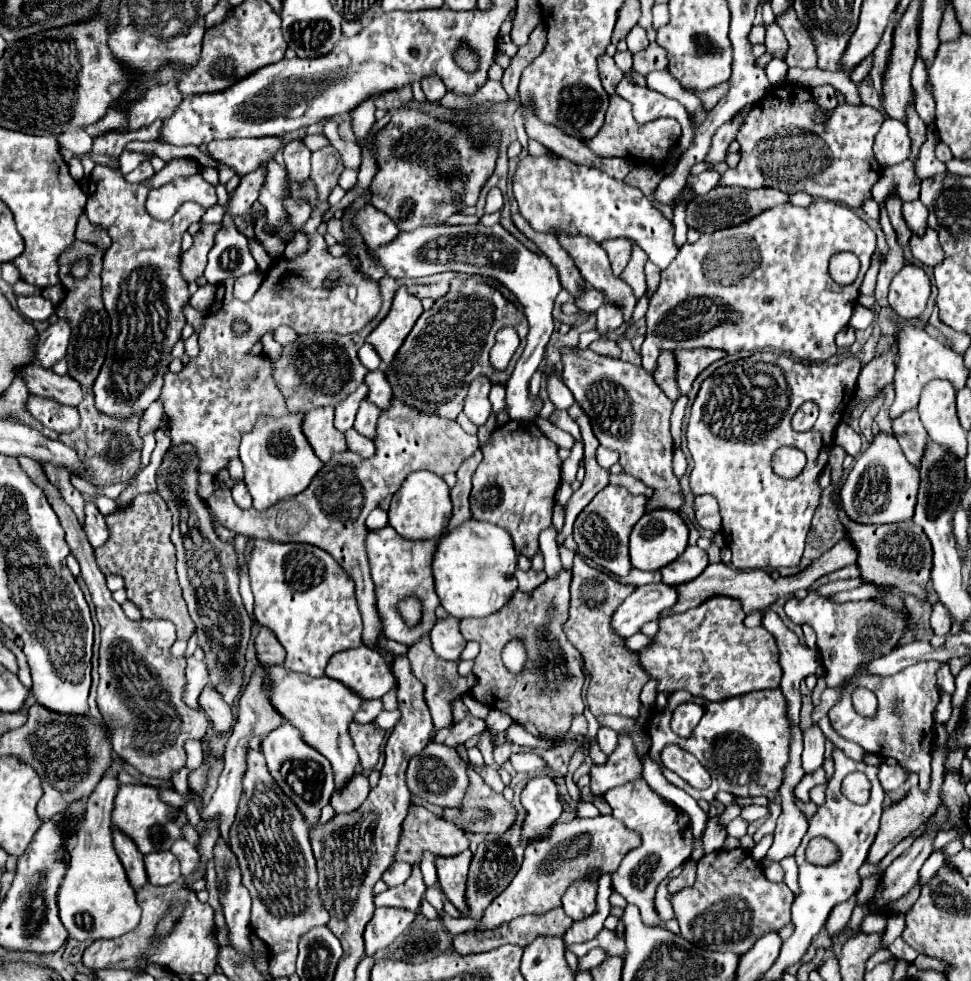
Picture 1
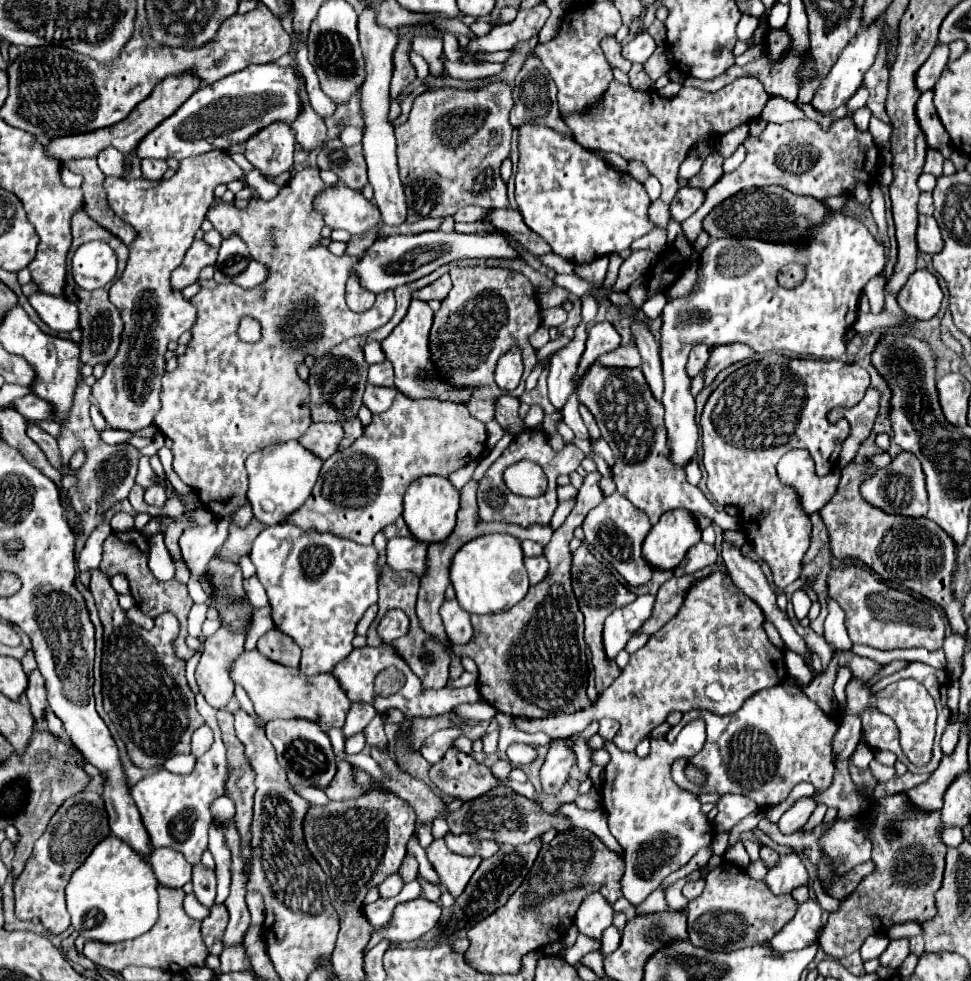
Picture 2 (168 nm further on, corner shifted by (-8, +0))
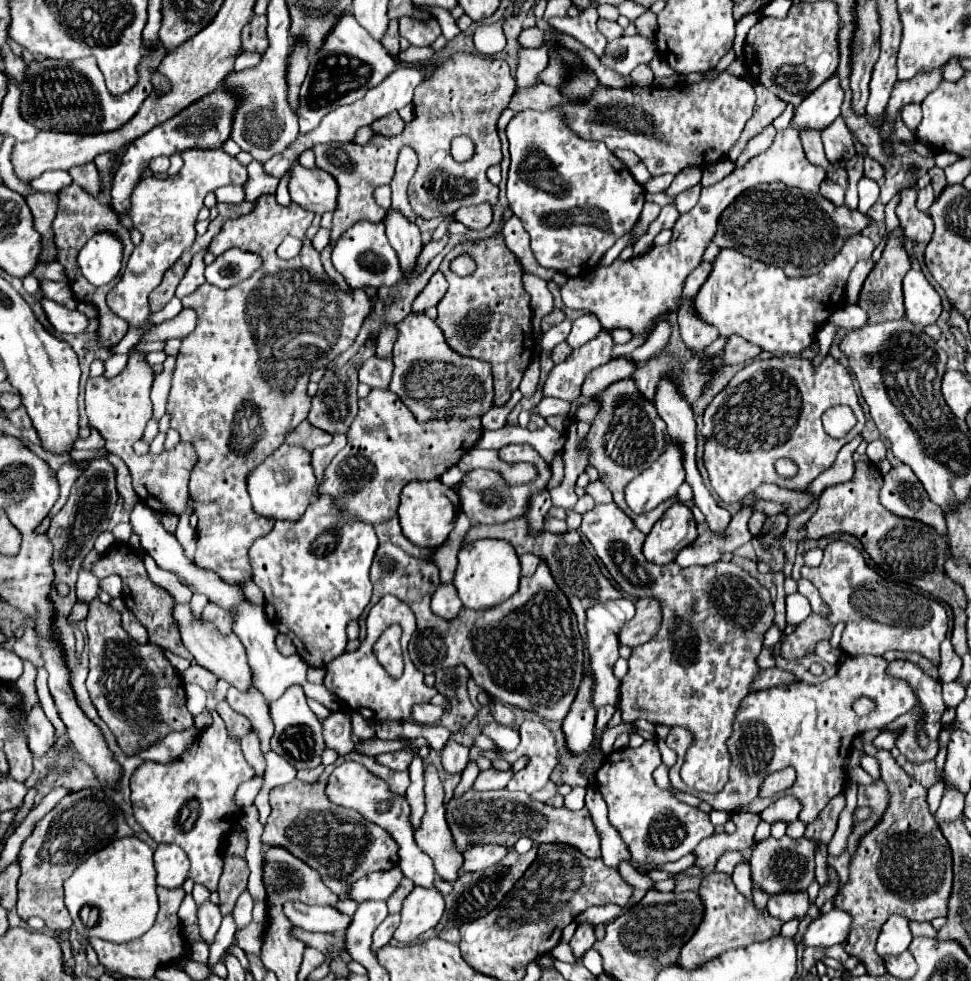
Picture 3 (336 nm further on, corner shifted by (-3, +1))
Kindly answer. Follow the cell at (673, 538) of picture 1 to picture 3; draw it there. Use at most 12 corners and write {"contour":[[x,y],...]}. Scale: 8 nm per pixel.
{"contour":[[673,503],[647,535],[643,555],[671,563],[695,541],[689,507]]}

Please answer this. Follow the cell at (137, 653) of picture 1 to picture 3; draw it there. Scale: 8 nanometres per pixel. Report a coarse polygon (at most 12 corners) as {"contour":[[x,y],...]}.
{"contour":[[89,603],[87,689],[125,755],[193,725],[183,677]]}

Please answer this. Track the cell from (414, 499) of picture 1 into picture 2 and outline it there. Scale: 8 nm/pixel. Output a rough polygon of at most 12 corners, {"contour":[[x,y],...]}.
{"contour":[[444,476],[408,486],[412,536],[440,542],[456,526],[458,490]]}

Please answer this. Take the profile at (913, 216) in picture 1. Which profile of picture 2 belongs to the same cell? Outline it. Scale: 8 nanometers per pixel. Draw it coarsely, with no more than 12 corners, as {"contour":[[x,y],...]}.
{"contour":[[920,194],[918,212],[932,216],[932,194]]}

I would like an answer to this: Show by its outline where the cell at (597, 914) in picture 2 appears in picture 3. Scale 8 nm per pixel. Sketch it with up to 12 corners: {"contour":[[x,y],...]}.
{"contour":[[589,923],[577,927],[569,941],[577,959],[595,943],[595,927]]}

